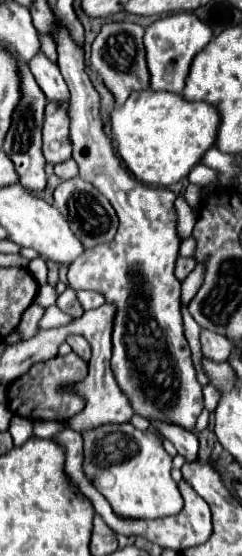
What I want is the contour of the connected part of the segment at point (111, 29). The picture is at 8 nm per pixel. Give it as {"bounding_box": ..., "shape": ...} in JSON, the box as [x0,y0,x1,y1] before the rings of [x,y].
{"bounding_box":[91,22,149,106],"shape":[[[109,22],[101,28],[91,46],[91,66],[115,98],[115,106],[123,106],[131,90],[143,90],[149,86],[149,70],[145,62],[143,28],[131,22]]]}

